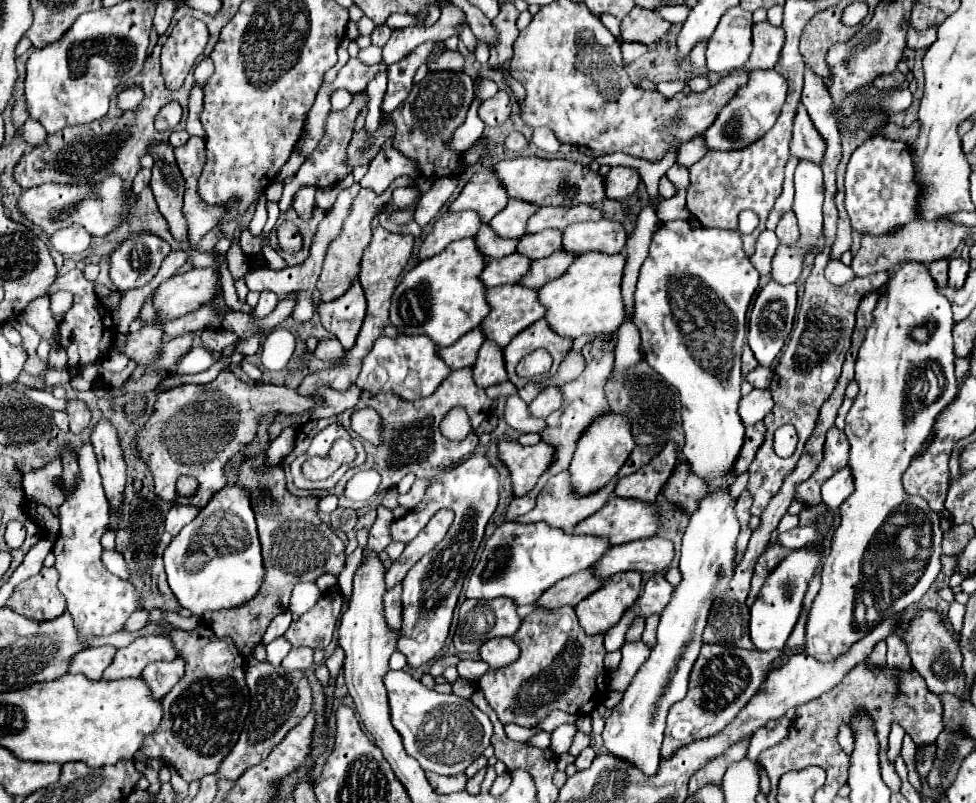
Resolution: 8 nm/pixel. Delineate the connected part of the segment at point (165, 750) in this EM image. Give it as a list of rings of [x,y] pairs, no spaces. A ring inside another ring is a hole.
[[[176,630],[172,642],[176,644],[178,656],[184,660],[184,676],[180,682],[160,700],[164,716],[154,734],[144,738],[140,752],[148,760],[160,760],[166,766],[172,766],[186,782],[200,780],[206,774],[214,774],[220,762],[228,756],[240,730],[244,718],[248,716],[250,696],[244,682],[244,658],[236,654],[234,668],[226,672],[204,670],[202,650],[208,644],[208,636],[200,634],[206,630],[184,632]],[[220,674],[220,676],[218,676]]]

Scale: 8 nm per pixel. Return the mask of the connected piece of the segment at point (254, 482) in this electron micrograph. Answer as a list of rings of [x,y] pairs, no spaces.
[[[264,454],[244,458],[238,468],[236,484],[244,486],[252,494],[252,508],[258,522],[262,558],[264,558],[264,582],[260,592],[246,604],[230,610],[208,612],[204,622],[218,638],[232,638],[244,658],[250,658],[252,648],[262,640],[268,624],[280,612],[288,610],[288,600],[294,584],[316,582],[324,572],[340,574],[344,566],[344,542],[318,518],[318,498],[298,498],[286,490],[286,478],[282,466],[272,470],[264,468]]]

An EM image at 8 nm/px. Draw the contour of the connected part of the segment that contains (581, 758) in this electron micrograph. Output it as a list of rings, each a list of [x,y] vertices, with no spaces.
[[[588,746],[588,748],[584,748],[584,750],[582,750],[582,752],[576,756],[576,762],[574,762],[574,764],[576,764],[576,768],[578,768],[578,770],[584,770],[584,768],[588,768],[588,766],[592,764],[594,756],[596,756],[594,748],[590,748],[590,746]]]

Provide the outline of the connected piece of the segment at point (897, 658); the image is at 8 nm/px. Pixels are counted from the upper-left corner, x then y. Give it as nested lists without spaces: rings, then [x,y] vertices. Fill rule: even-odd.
[[[892,634],[892,636],[888,636],[886,638],[887,643],[887,655],[886,655],[886,663],[890,668],[900,668],[900,672],[902,670],[912,670],[910,668],[910,657],[908,656],[908,652],[906,652],[906,644],[904,644],[904,640],[900,638],[900,636],[896,636],[896,634]]]

